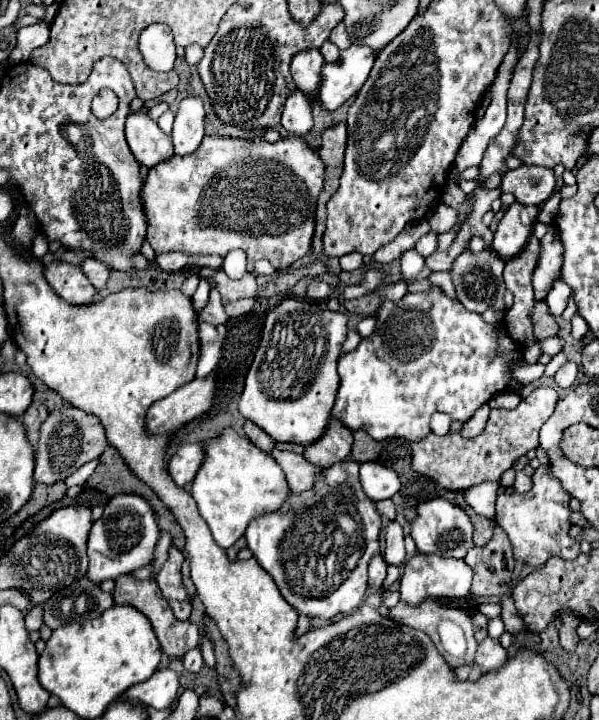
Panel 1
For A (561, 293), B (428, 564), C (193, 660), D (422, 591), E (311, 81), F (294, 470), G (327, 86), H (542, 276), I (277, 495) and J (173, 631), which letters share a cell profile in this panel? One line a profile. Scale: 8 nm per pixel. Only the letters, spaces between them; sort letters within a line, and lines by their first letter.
A
B D
C
E
F
G
H
I
J

